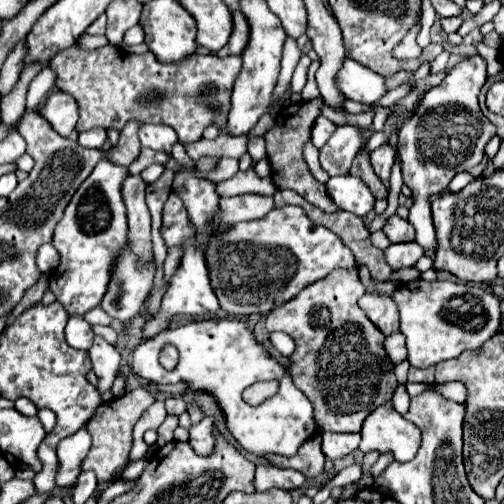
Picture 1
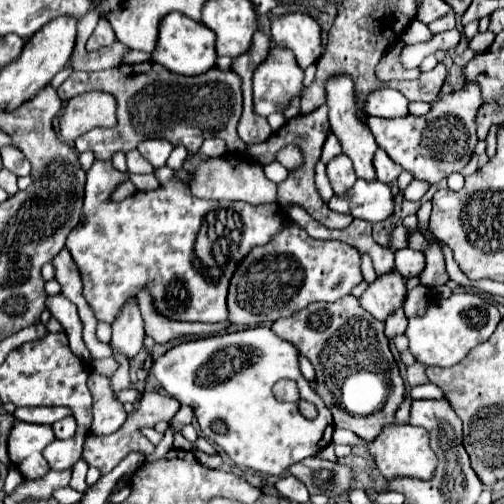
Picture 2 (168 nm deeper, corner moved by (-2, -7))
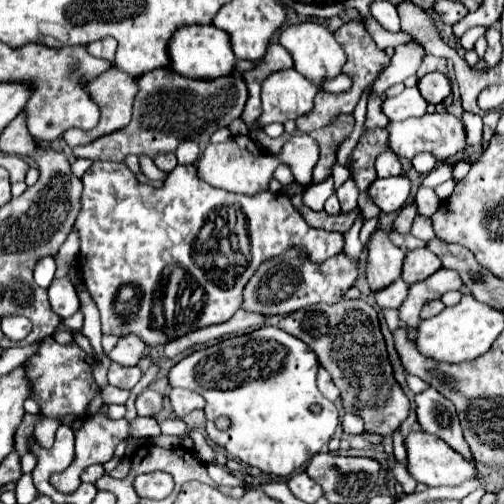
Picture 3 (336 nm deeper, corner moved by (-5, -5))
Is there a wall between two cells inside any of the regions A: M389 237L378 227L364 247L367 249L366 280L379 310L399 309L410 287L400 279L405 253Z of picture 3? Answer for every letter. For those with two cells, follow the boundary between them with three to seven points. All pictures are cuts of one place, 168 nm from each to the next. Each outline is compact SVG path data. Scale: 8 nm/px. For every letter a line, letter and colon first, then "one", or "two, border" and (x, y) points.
A: two, border (399, 279), (395, 279), (382, 289), (371, 291)

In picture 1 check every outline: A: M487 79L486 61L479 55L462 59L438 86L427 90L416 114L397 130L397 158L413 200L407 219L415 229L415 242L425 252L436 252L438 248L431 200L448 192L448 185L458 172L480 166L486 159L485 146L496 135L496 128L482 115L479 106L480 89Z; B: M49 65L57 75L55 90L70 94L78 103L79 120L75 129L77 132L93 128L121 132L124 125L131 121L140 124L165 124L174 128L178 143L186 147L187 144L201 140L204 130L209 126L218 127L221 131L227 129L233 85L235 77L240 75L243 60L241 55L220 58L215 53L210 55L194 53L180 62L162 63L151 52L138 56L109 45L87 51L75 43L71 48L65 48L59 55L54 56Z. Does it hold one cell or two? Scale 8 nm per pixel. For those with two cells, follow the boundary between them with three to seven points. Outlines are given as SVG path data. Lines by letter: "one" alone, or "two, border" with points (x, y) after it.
A: one
B: one

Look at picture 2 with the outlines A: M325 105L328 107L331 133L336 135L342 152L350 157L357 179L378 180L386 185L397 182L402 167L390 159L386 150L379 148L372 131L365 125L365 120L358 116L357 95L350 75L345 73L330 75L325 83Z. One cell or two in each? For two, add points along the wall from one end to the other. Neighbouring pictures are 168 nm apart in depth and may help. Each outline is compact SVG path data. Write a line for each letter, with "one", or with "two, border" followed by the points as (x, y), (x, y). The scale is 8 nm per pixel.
A: two, border (378, 147), (372, 158), (376, 179)

